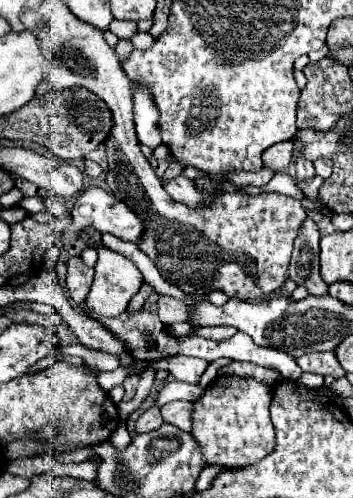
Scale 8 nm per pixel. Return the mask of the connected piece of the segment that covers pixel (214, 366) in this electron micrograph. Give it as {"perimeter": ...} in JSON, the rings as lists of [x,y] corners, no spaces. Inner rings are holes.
{"perimeter":[[[220,358],[210,362],[210,365],[207,367],[206,371],[200,378],[199,386],[206,388],[216,377],[218,377],[218,371],[220,368],[229,365],[234,360],[230,358]]]}

